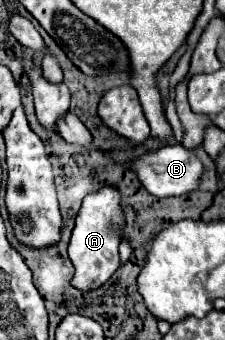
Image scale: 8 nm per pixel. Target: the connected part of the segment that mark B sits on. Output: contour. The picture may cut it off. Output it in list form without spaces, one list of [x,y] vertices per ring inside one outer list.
[[[168,145],[168,147],[160,147],[154,153],[142,155],[140,161],[134,165],[134,169],[144,189],[158,199],[182,197],[182,195],[198,191],[202,183],[202,175],[204,175],[202,161],[196,157],[194,151],[188,151],[182,145]]]

